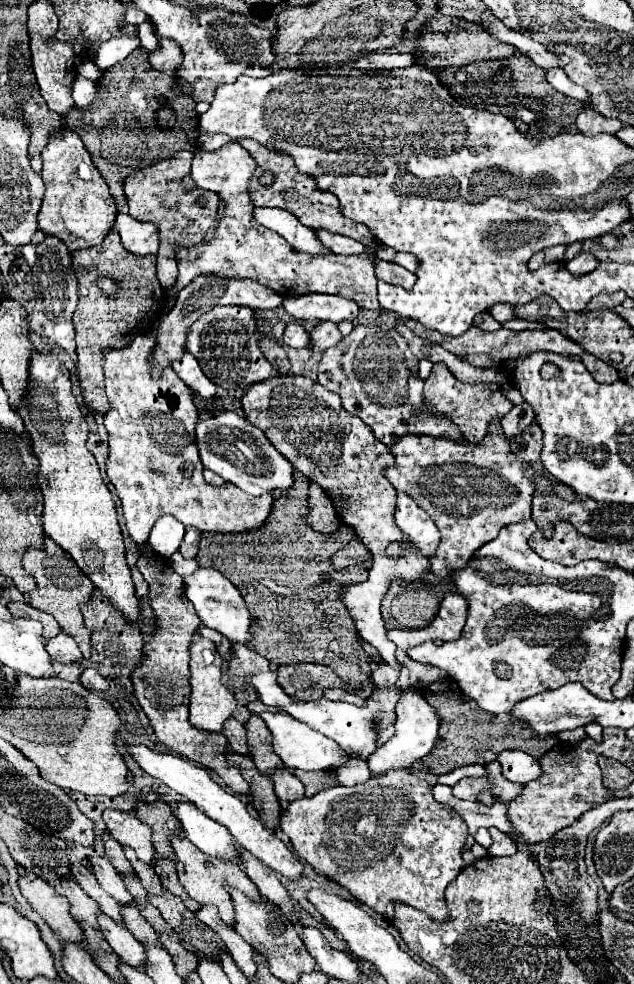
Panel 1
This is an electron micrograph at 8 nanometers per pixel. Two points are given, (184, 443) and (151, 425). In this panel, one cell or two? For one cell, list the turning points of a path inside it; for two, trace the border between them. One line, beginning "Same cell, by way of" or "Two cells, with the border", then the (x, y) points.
Same cell, by way of (163, 441)

